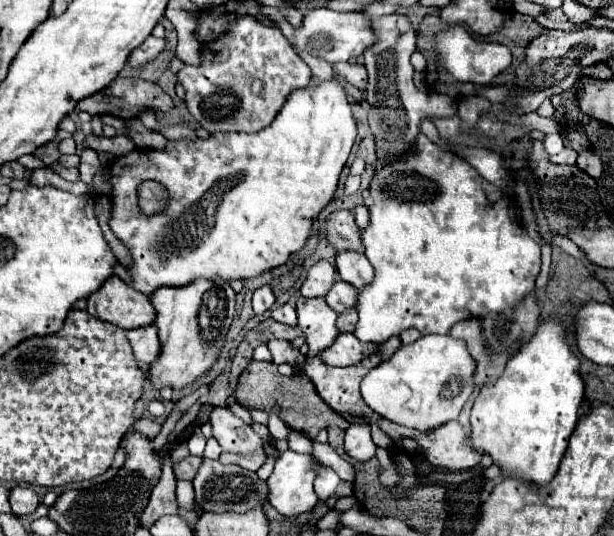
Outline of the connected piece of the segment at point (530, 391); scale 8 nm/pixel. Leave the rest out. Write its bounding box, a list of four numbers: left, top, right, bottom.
[471,319,585,487]

